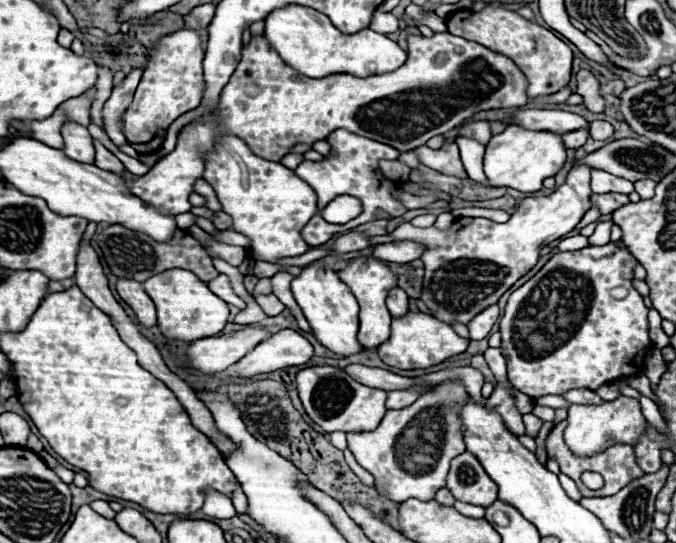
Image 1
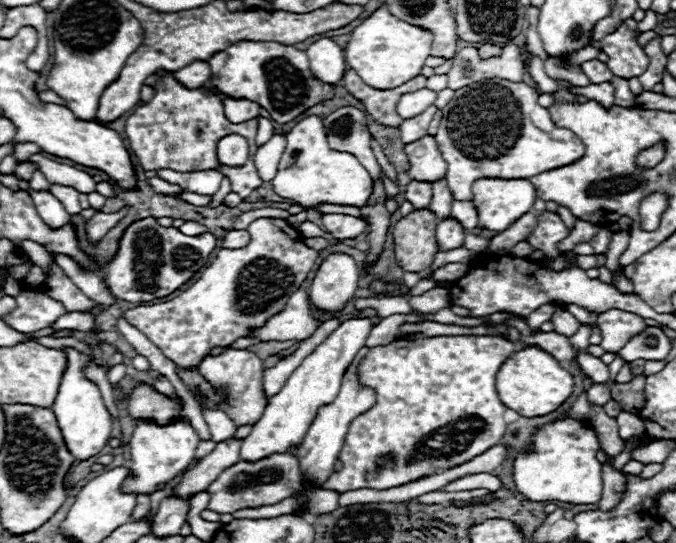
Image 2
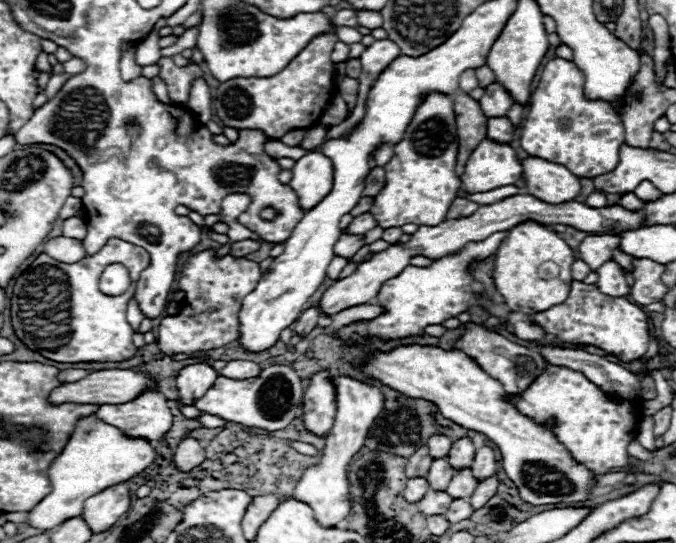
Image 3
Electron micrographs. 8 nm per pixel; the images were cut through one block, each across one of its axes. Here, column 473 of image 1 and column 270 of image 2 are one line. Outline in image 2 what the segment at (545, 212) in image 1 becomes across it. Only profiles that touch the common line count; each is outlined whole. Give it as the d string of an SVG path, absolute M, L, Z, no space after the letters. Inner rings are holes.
M260 218L248 226L248 232L252 236L252 242L248 246L240 250L222 248L218 256L214 258L214 262L201 269L202 275L188 290L180 292L168 302L160 302L152 306L138 306L138 308L130 308L124 312L124 318L132 326L136 326L154 346L162 350L166 358L170 358L178 366L182 368L196 366L210 348L230 346L234 340L250 336L254 330L264 326L268 318L276 316L278 310L284 310L284 306L288 304L288 298L294 294L294 290L302 286L302 282L306 280L308 272L314 266L314 260L318 258L318 250L306 248L302 244L302 236L298 234L298 230L294 230L286 220ZM258 258L274 260L276 264L252 264Z

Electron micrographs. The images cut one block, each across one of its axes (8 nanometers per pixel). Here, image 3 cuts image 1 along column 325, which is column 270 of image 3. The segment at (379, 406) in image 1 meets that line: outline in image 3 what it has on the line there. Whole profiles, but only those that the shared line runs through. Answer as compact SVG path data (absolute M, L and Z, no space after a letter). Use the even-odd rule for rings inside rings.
M268 366L252 380L232 380L218 376L214 386L196 400L194 406L200 412L220 416L226 422L240 422L244 426L258 426L266 430L282 430L300 414L300 400L304 392L300 376L290 366Z

